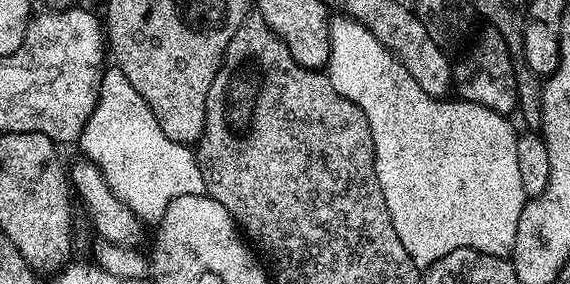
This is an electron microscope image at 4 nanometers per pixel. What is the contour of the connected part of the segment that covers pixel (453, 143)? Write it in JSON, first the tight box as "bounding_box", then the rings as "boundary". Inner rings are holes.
{"bounding_box":[327,16,527,268],"boundary":[[[348,16],[337,17],[334,17],[329,23],[327,73],[335,92],[339,92],[339,96],[351,100],[351,104],[355,104],[361,109],[363,116],[367,116],[367,124],[371,128],[371,140],[373,141],[373,167],[377,173],[379,188],[383,192],[387,212],[391,216],[391,224],[395,228],[403,248],[407,248],[411,260],[418,268],[428,268],[431,263],[438,262],[443,256],[447,256],[447,252],[455,252],[455,248],[467,248],[468,246],[484,254],[509,258],[515,244],[515,232],[519,228],[519,216],[523,212],[527,199],[523,192],[523,180],[519,176],[519,170],[493,170],[493,166],[497,166],[497,130],[445,130],[445,122],[449,122],[449,114],[445,114],[445,110],[423,108],[427,92],[423,92],[421,88],[420,90],[413,90],[413,82],[405,83],[407,70],[400,63],[397,55],[384,47],[363,23]]]}

